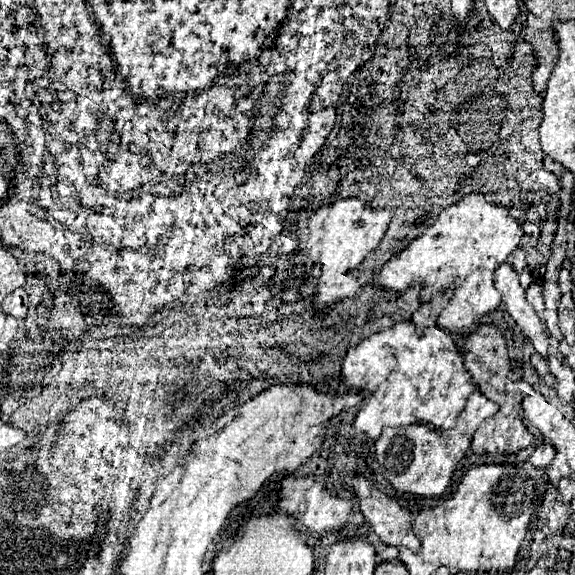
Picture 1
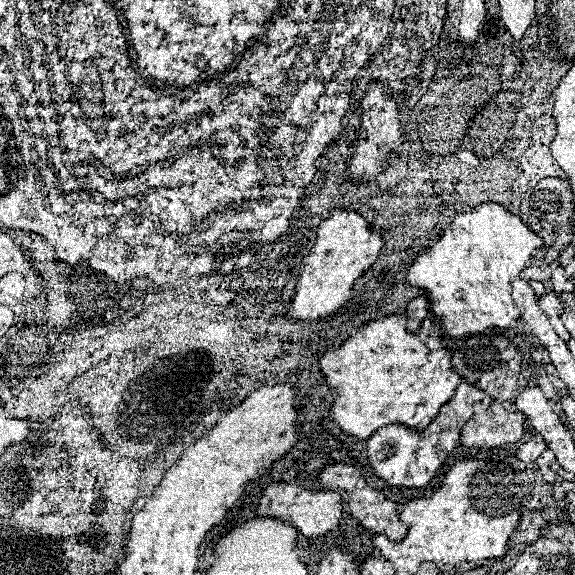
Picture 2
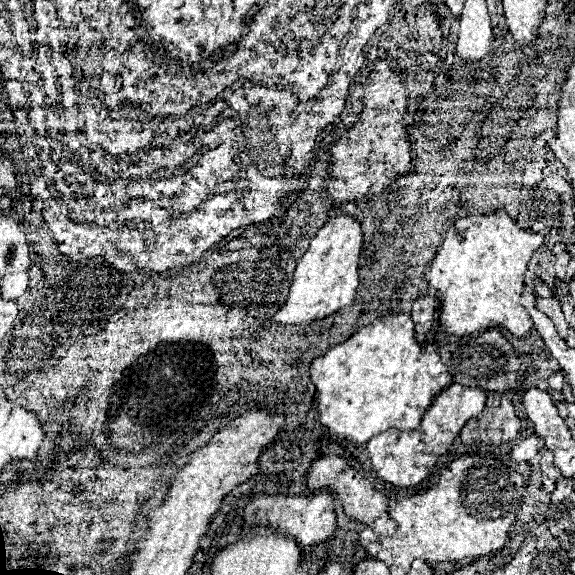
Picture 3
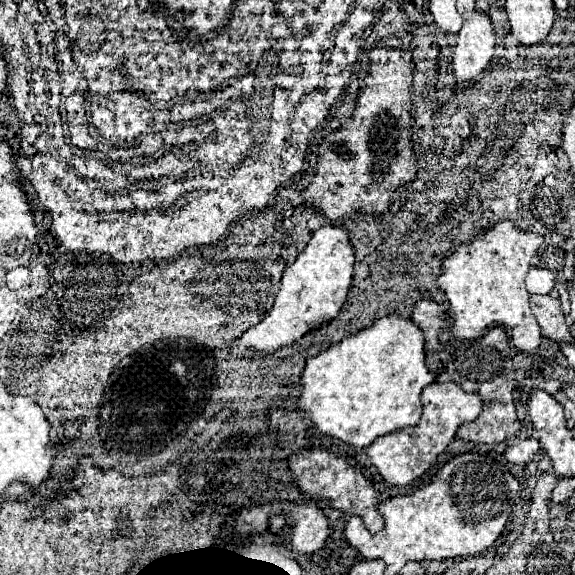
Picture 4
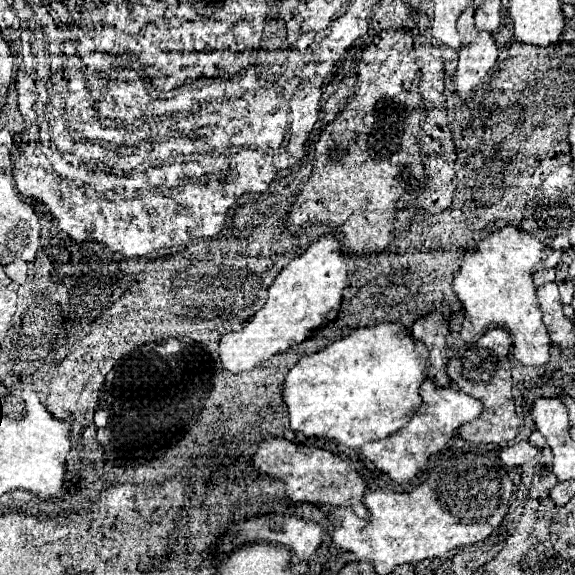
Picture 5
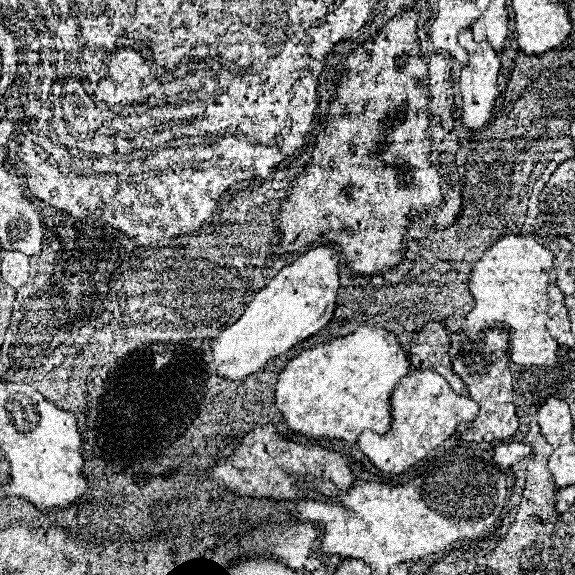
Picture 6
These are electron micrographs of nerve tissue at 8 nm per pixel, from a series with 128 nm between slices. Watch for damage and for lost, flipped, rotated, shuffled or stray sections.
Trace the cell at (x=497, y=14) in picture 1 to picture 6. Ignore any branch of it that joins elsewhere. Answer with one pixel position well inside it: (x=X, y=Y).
(x=538, y=21)

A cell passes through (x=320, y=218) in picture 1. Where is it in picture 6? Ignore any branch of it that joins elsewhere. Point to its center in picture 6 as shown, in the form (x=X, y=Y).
(x=301, y=300)

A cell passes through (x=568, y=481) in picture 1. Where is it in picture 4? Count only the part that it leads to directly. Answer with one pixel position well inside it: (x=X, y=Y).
(x=566, y=487)

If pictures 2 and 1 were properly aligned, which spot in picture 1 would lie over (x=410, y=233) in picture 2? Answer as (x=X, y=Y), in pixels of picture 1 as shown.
(x=401, y=227)

